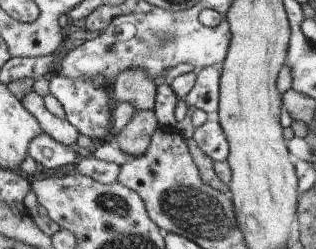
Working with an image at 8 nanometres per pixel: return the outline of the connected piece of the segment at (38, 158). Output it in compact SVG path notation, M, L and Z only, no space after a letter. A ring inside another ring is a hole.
M45 132L36 136L30 143L29 154L35 162L45 166L47 170L75 164L79 160L78 154L72 151L68 145L57 142Z

